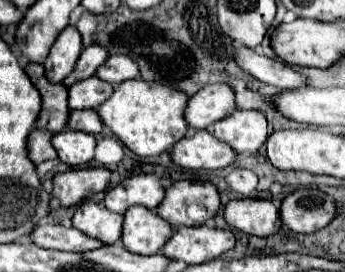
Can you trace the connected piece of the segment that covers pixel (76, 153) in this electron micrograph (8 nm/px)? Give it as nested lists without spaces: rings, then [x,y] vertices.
[[[61,131],[53,137],[53,147],[59,155],[59,159],[71,167],[87,165],[93,159],[95,151],[95,137],[83,131]]]

